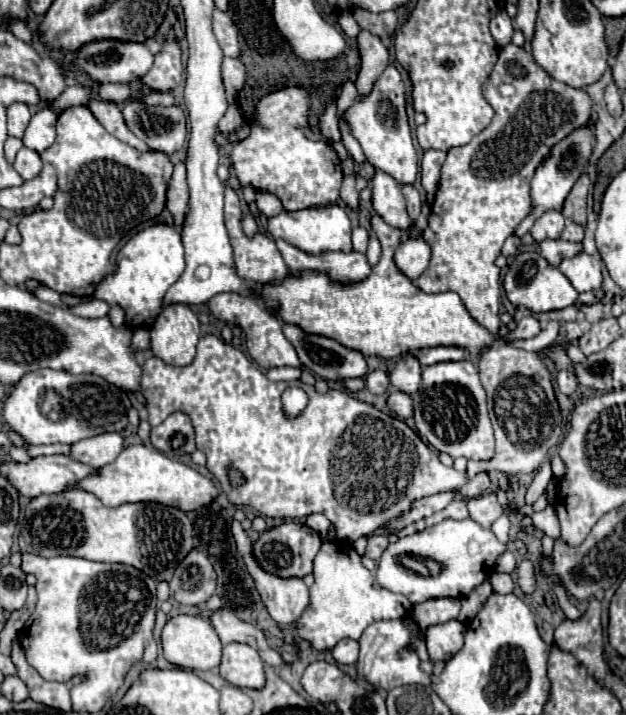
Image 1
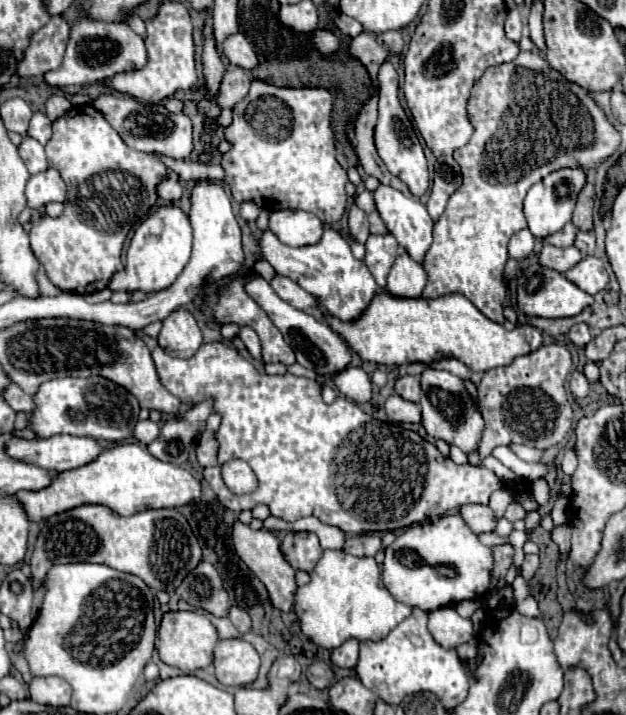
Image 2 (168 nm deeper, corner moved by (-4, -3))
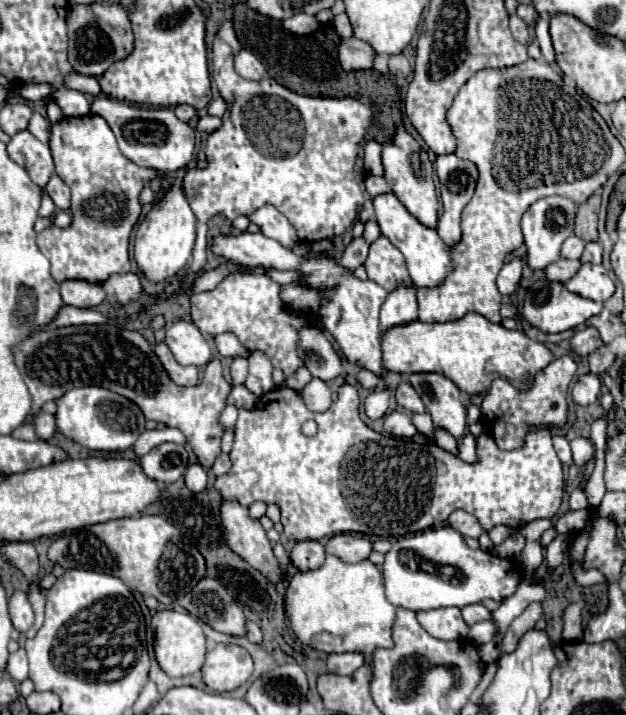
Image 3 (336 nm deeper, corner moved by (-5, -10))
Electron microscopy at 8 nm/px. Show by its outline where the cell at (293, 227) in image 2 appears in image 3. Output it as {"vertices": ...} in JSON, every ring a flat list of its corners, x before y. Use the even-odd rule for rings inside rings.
{"vertices":[[269,204,263,206,263,208,259,208,259,210,255,210,249,216,249,220,255,222,265,236,277,240,279,244,283,244,289,250,293,250,297,244,301,244,301,240,295,234,295,228,287,220,287,216,283,216,277,208,271,208]]}

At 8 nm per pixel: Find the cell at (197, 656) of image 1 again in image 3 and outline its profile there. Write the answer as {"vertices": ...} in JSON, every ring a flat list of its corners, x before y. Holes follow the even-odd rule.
{"vertices":[[161,610,153,616,151,626,155,630,155,646,153,646,155,658,165,674,187,676,187,674,195,674,203,668,207,644,205,644,205,634,203,634,195,616,175,612,175,610]]}

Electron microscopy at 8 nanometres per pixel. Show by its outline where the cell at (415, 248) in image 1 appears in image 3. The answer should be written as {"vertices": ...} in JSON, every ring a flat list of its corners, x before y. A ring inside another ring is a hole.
{"vertices":[[399,284,389,292,381,306,381,330,413,322,417,318,417,288,413,284]]}

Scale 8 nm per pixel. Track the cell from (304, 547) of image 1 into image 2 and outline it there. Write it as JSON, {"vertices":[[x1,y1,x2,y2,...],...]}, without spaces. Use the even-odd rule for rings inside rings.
{"vertices":[[286,533,282,539,282,553,294,569,310,573,322,557,322,547,314,533]]}

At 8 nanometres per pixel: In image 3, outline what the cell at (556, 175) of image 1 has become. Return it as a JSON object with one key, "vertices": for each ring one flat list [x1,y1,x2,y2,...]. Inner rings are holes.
{"vertices":[[545,196,529,206,523,214,521,228,527,244,527,264,531,270,543,270,547,264,561,258,559,248,567,236,573,234,573,218,577,212,577,204,565,196]]}

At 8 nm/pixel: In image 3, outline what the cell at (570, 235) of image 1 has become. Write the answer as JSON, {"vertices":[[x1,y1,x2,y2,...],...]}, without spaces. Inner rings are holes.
{"vertices":[[587,242,585,244,585,250,583,250,583,256,581,256,581,262,591,262,591,264,601,264,601,244,599,242]]}

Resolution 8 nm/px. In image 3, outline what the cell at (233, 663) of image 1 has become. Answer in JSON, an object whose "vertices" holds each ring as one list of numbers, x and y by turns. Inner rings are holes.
{"vertices":[[217,644,207,652,203,664,203,682,213,692,233,692,253,672,253,660,249,652,237,644]]}

